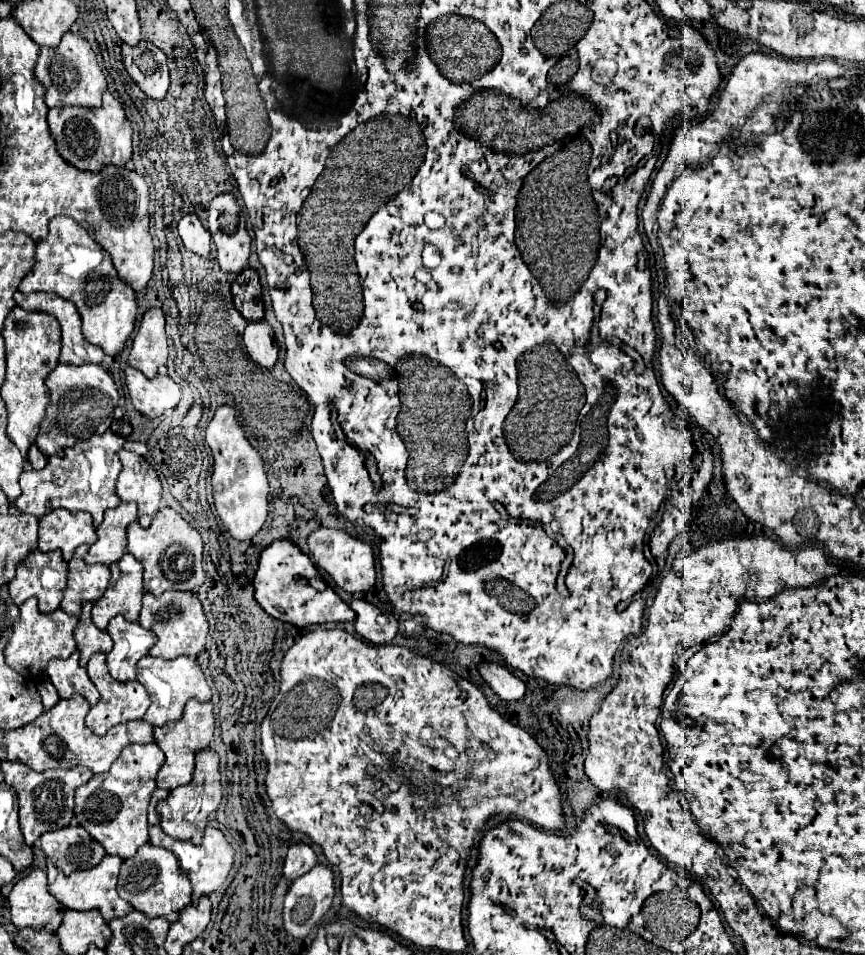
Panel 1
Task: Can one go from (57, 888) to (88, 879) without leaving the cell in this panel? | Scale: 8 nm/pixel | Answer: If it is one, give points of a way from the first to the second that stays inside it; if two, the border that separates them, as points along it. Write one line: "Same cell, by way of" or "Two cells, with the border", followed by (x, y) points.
Same cell, by way of (74, 895)

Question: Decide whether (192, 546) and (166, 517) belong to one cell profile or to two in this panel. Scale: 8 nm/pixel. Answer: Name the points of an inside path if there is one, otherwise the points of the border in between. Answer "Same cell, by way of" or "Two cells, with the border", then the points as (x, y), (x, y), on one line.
Same cell, by way of (177, 533)

